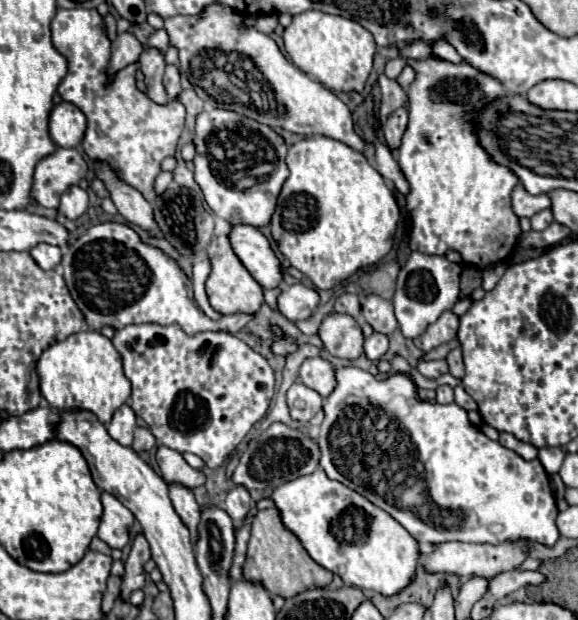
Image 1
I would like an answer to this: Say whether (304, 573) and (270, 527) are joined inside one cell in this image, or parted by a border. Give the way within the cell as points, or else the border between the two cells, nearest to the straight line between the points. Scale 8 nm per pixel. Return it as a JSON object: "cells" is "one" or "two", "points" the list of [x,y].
{"cells":"one","points":[[292,565]]}

